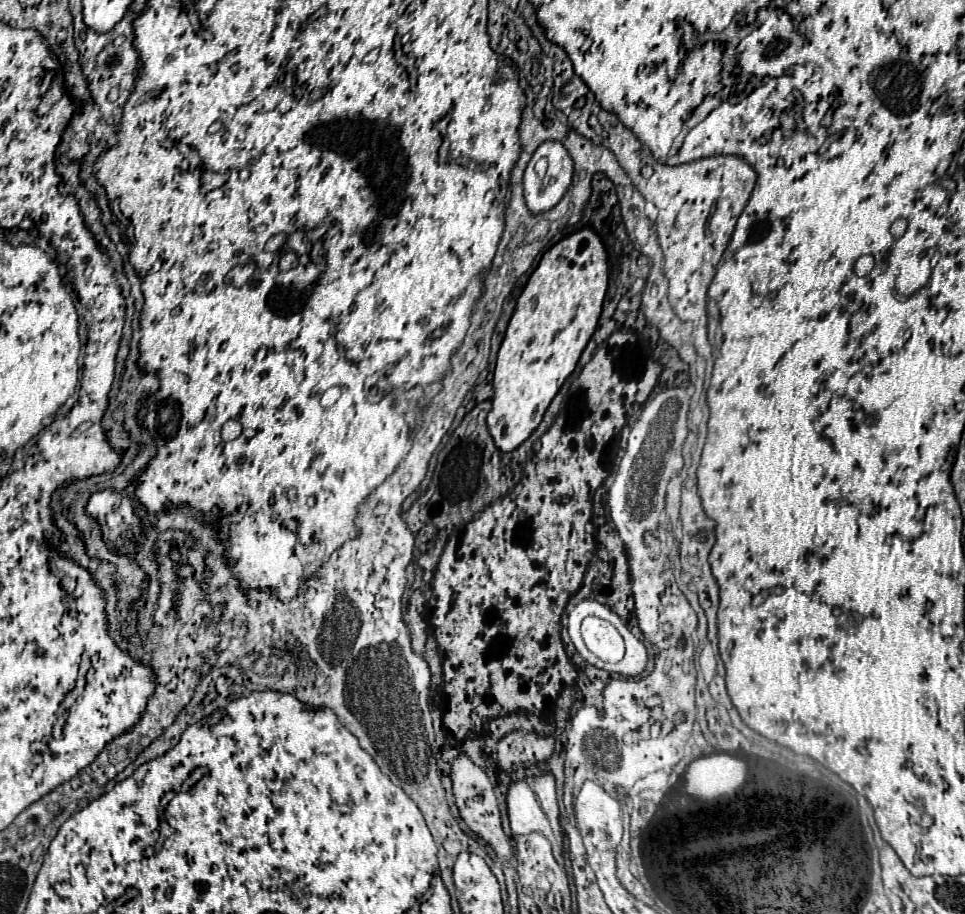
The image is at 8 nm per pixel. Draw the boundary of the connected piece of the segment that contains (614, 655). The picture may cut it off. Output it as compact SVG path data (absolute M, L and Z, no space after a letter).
M587 617L581 625L581 633L587 649L593 651L601 661L617 663L619 659L623 659L623 637L611 623L597 617Z

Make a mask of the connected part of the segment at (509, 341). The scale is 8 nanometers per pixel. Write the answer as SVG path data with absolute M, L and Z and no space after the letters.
M581 229L565 237L541 257L517 301L497 355L495 395L487 415L487 427L499 451L511 453L531 437L549 403L575 371L583 349L595 333L607 279L607 251L591 229Z

